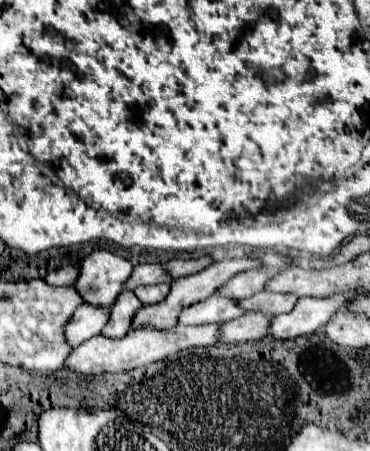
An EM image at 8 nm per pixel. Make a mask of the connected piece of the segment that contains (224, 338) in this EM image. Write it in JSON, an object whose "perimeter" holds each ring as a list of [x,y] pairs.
{"perimeter":[[[244,313],[238,319],[232,319],[224,325],[220,325],[220,337],[218,343],[244,343],[262,339],[268,331],[270,317],[262,313]]]}

